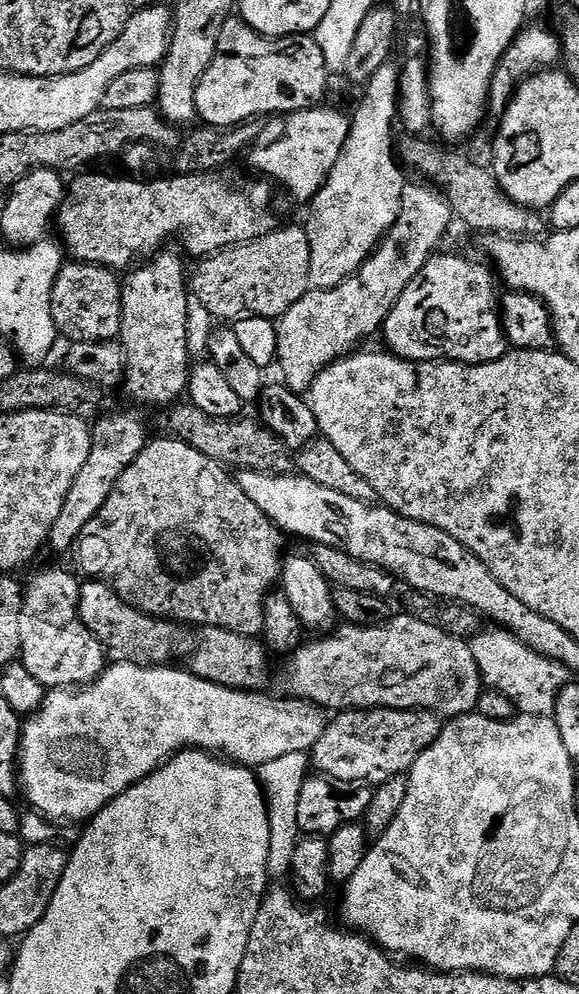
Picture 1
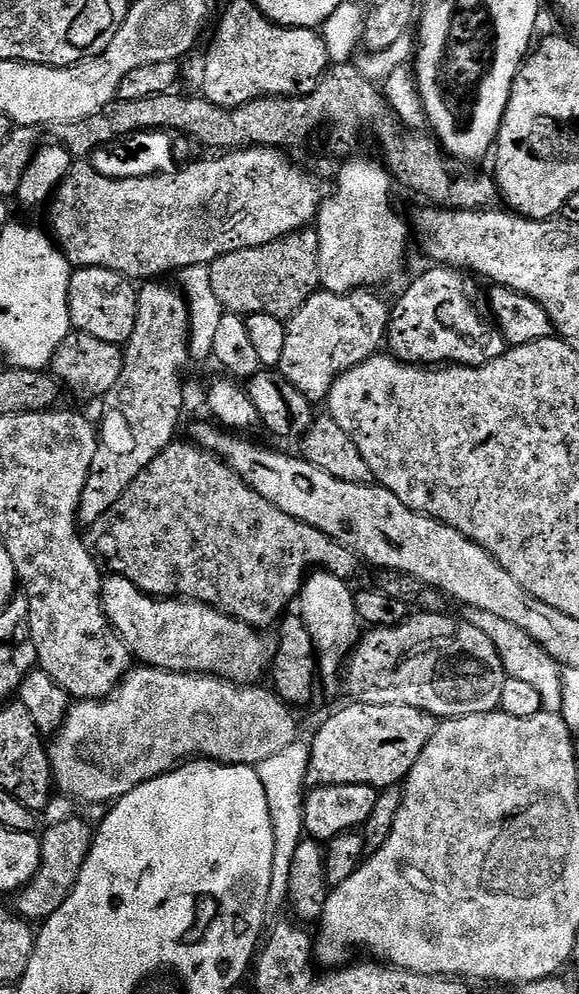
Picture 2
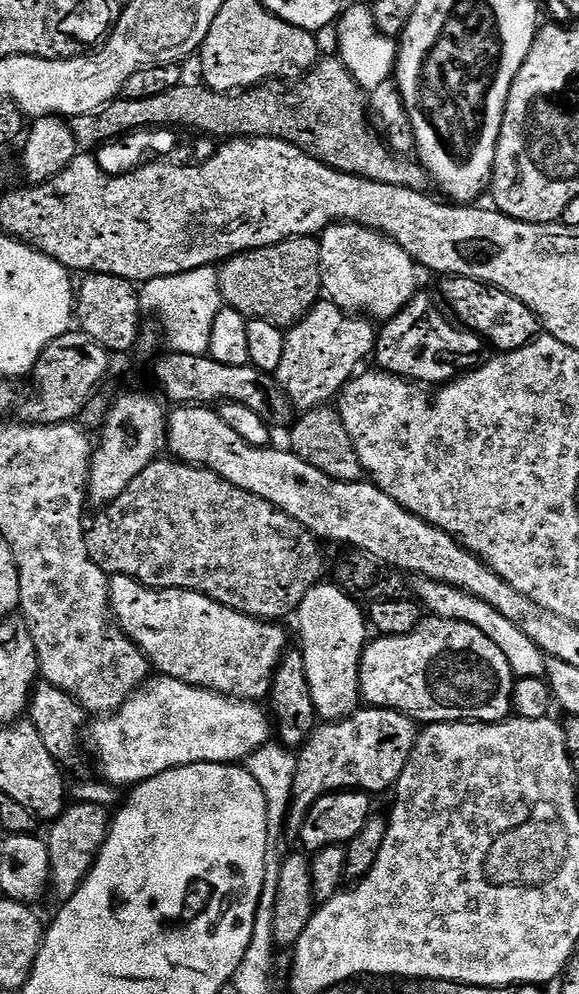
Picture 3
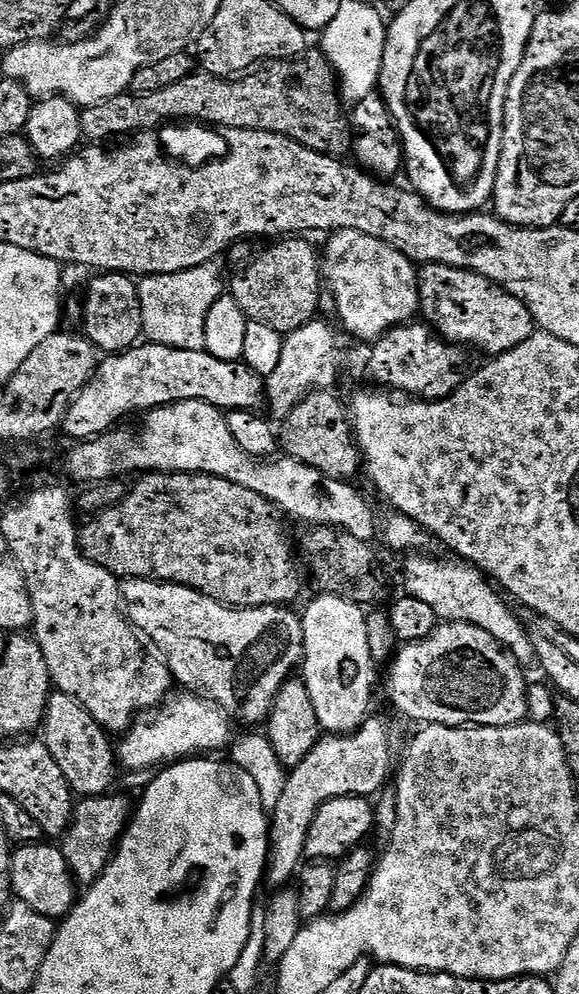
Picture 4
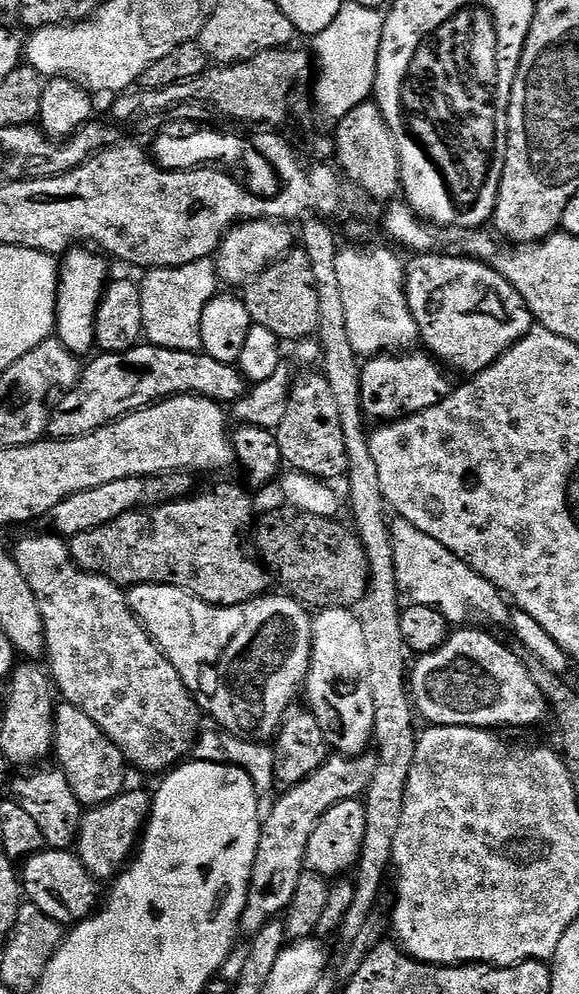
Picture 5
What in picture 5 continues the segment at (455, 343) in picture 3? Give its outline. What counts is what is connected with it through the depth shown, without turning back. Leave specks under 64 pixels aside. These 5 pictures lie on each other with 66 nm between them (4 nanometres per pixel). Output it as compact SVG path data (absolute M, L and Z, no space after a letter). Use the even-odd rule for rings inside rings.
M424 350L397 351L365 359L360 370L360 404L365 417L369 421L391 422L438 406L454 390L448 375L449 369Z

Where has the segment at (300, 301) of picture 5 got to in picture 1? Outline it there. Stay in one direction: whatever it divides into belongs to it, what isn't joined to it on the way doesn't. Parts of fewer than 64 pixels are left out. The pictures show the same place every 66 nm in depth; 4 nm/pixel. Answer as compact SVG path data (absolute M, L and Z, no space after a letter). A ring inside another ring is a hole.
M296 224L289 228L277 226L256 240L213 252L201 264L204 265L200 268L200 292L214 315L279 318L309 292L313 283L312 236L309 229L307 232Z

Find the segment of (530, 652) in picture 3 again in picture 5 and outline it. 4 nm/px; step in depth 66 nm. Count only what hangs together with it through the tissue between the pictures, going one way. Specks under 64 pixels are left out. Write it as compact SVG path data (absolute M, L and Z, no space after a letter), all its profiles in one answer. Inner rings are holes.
M395 519L391 523L394 546L395 580L401 595L413 604L436 609L454 626L469 623L473 615L496 624L510 620L511 605L499 588L482 578L464 560L447 550L440 542L422 534L412 523Z

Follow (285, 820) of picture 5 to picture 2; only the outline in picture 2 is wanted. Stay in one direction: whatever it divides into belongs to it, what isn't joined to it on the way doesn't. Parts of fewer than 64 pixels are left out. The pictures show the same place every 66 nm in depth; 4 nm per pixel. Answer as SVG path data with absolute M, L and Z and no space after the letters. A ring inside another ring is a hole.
M355 702L345 703L345 708L340 708L320 729L316 732L316 737L310 740L311 748L309 750L309 766L307 783L312 786L325 788L331 784L369 784L370 787L383 790L399 785L410 774L410 770L414 766L414 762L418 762L418 754L422 754L422 750L426 750L426 742L430 742L430 738L434 738L437 717L431 716L428 712L418 710L414 706L398 706L397 704L383 704L382 706L374 706L373 704L357 704Z

